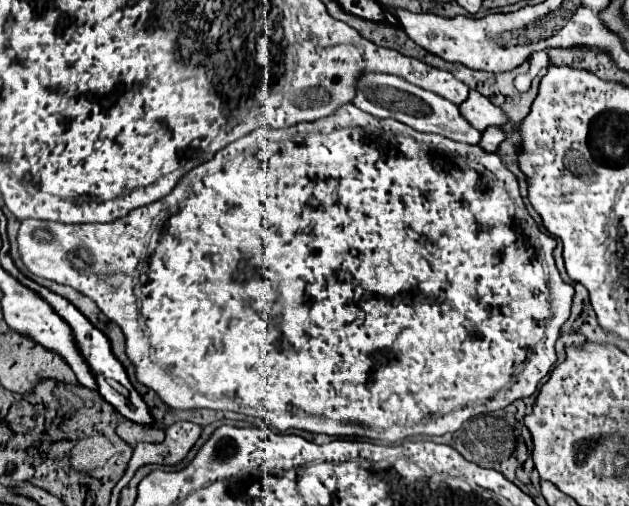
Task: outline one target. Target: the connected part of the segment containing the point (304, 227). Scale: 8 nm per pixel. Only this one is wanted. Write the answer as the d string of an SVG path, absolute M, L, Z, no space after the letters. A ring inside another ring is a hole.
M354 104L342 106L336 114L328 116L328 118L314 120L314 122L300 122L300 124L294 124L294 126L284 128L284 130L258 128L258 130L250 132L248 136L244 136L244 138L228 144L220 152L216 152L216 156L212 160L196 166L190 174L186 174L178 182L178 186L166 198L152 202L150 206L142 206L138 210L132 210L126 218L118 218L110 224L60 224L60 222L46 222L46 220L24 220L20 224L20 232L18 232L18 250L20 250L22 262L26 264L26 268L40 278L48 278L48 280L54 280L58 284L72 286L74 290L92 298L98 304L98 308L112 322L116 322L122 328L122 332L126 336L126 354L128 354L130 362L136 366L138 382L156 390L158 396L168 406L172 406L172 408L232 410L232 412L240 412L240 414L246 414L246 416L258 416L258 418L268 420L278 432L286 432L288 428L300 428L300 430L320 432L320 434L328 434L328 436L364 436L364 438L388 440L388 442L400 442L402 438L408 438L408 436L442 436L442 434L448 434L448 432L456 432L466 420L470 420L478 414L488 414L490 410L502 410L508 404L512 404L514 400L532 396L538 390L540 380L546 378L556 364L554 344L560 336L562 324L570 316L572 296L574 296L574 288L570 284L566 284L556 270L556 264L554 264L554 258L552 258L554 246L556 246L556 240L548 234L542 234L538 230L536 222L532 220L532 216L528 214L528 210L522 202L522 196L518 192L518 180L510 170L504 168L498 154L486 152L480 146L460 144L460 142L448 140L444 136L416 132L410 126L406 126L398 120L392 120L392 118L386 118L386 120L374 118L374 116L358 110ZM148 244L150 244L150 258L148 258L148 250L146 250ZM146 258L148 258L148 270L146 270ZM252 268L254 268L254 280L252 280ZM142 276L144 276L144 304L140 304L140 308L138 308L139 284L141 286L139 278L142 278Z

